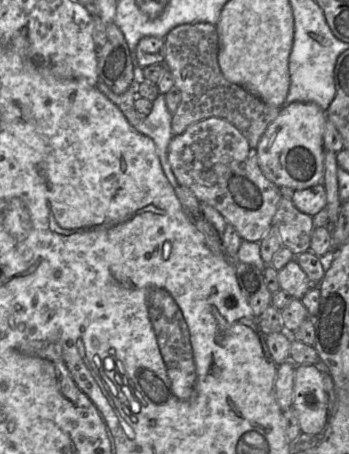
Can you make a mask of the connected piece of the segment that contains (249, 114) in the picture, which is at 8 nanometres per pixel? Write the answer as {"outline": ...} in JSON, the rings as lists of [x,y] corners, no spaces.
{"outline":[[[206,22],[174,27],[164,38],[164,64],[171,72],[181,100],[172,115],[172,134],[182,134],[186,128],[209,117],[219,117],[232,123],[256,149],[268,125],[281,108],[269,106],[245,88],[231,83],[222,74],[218,64],[219,38],[215,25]]]}

